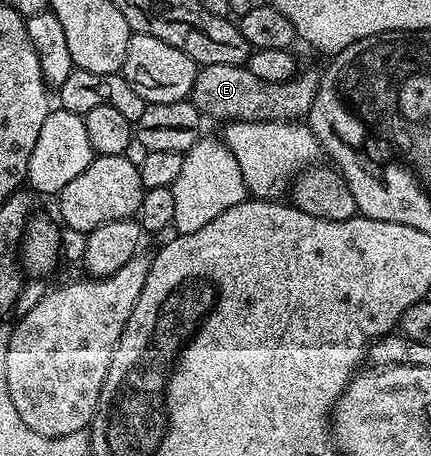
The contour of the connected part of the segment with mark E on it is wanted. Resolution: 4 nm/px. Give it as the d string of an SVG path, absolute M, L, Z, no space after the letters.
M242 65L202 66L193 83L189 98L204 118L212 117L218 123L232 121L294 121L306 118L317 95L319 73L307 69L283 83L265 83L253 71Z

